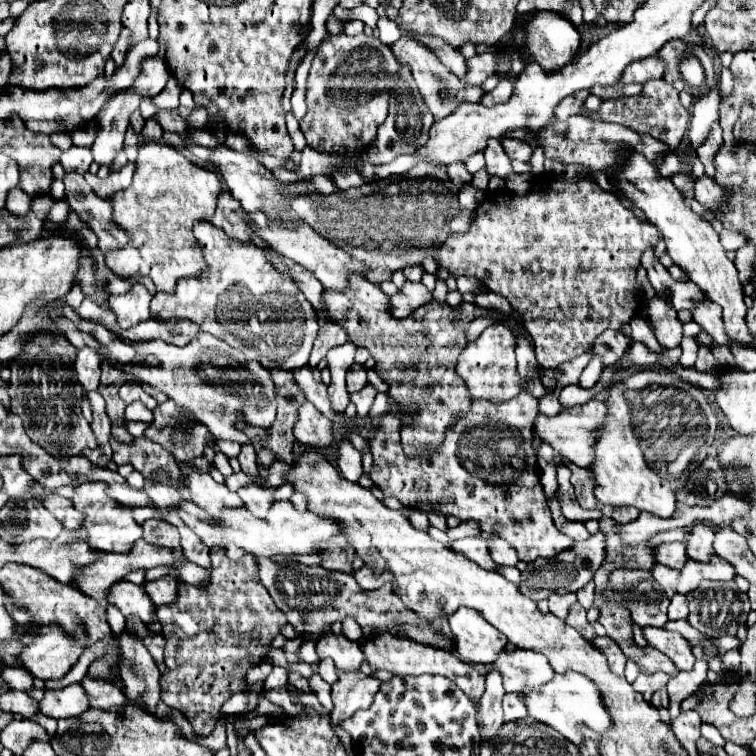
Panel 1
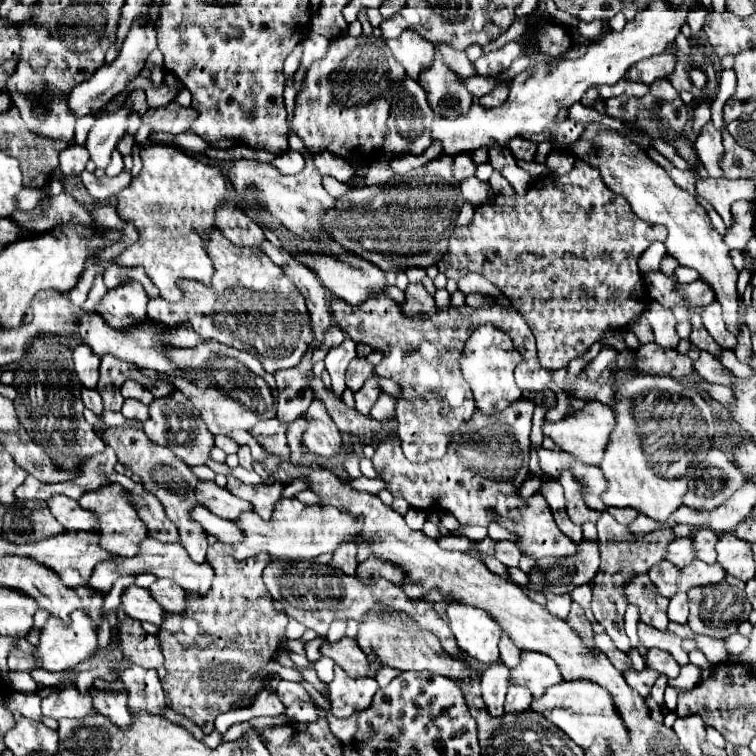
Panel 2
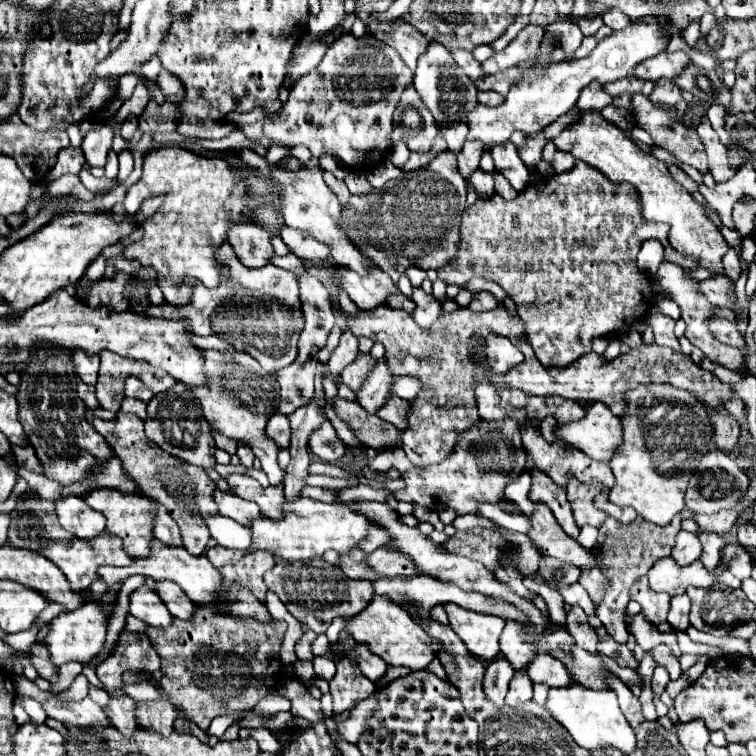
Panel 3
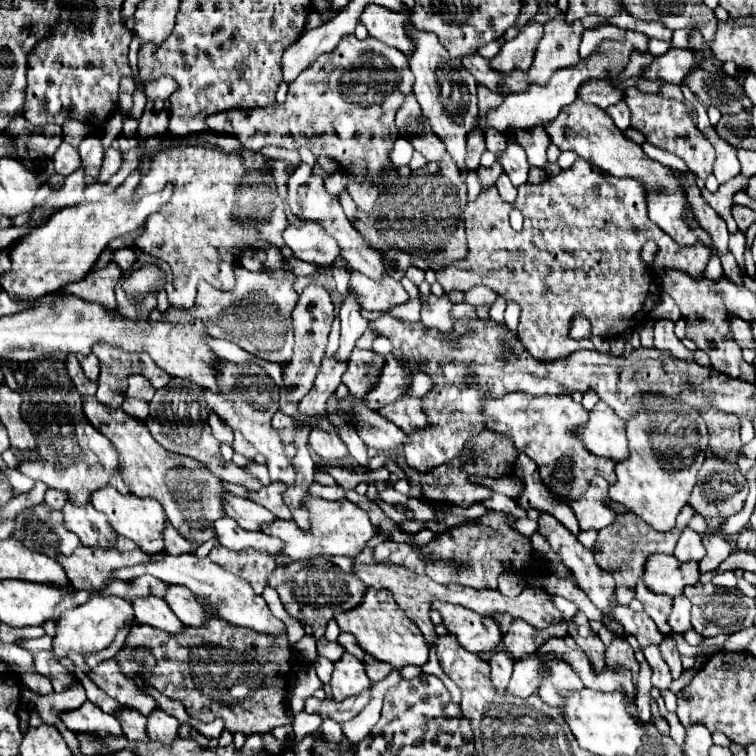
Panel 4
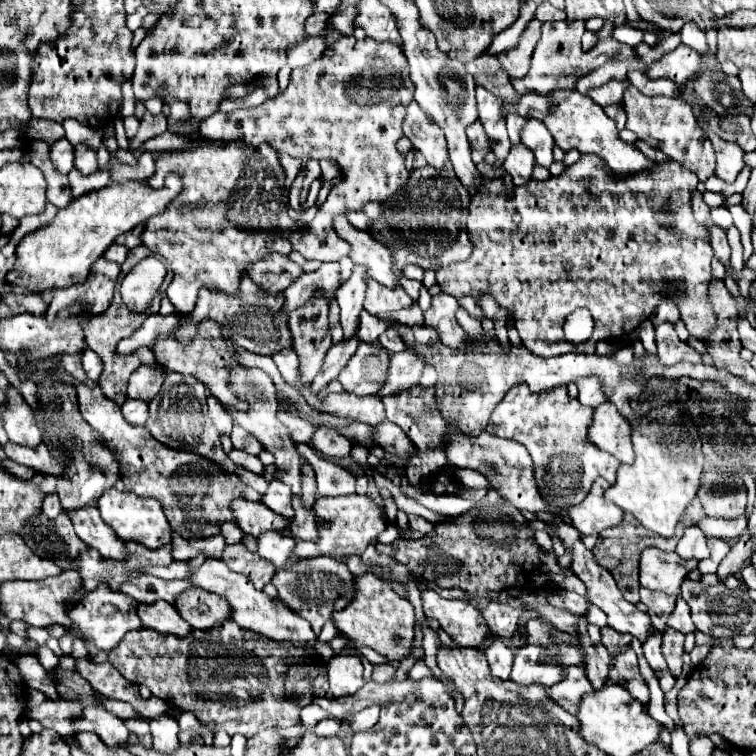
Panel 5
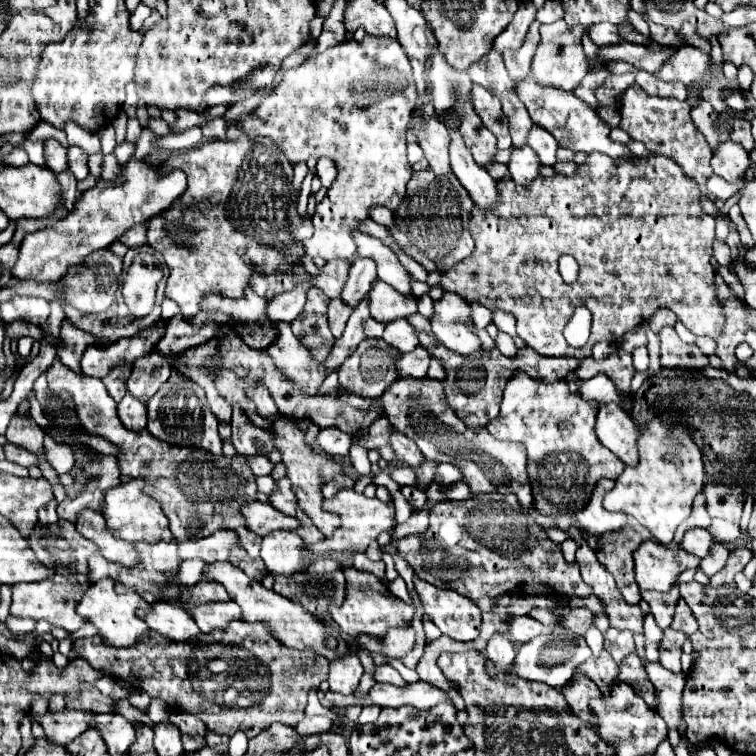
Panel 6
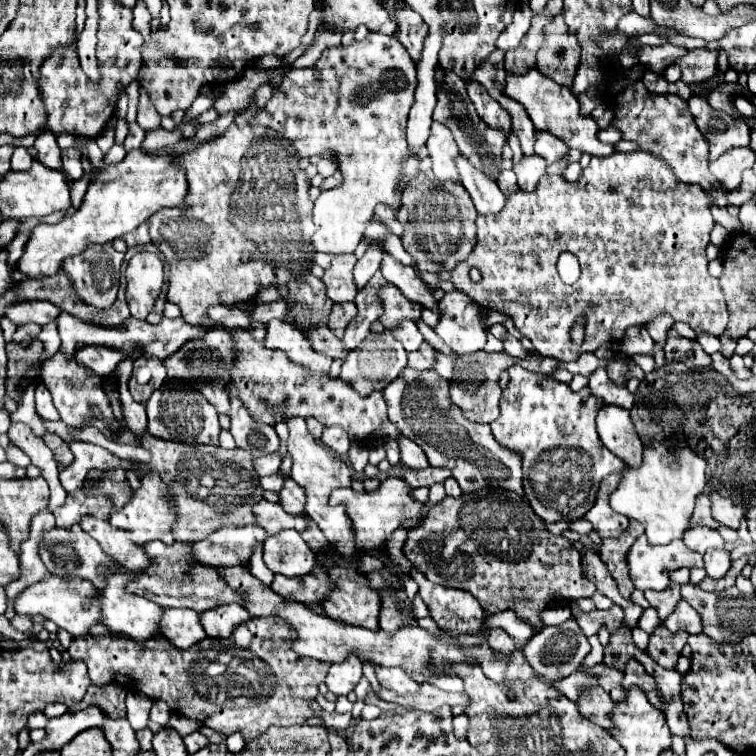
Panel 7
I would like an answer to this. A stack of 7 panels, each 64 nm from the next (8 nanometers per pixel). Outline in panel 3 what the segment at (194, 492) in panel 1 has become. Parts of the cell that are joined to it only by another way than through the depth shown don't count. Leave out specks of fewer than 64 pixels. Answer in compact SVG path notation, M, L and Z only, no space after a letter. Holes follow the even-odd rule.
M216 490L214 498L216 498L216 504L218 504L218 514L234 518L242 526L250 528L254 520L262 518L262 512L260 512L258 504L254 504L250 500L244 500L240 496L234 496L234 494L222 492L222 490Z

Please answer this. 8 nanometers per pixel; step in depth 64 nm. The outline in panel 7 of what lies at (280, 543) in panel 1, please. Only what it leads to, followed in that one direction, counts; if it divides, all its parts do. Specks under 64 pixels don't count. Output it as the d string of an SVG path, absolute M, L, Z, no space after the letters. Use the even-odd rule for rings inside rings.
M388 476L384 480L380 480L380 486L372 492L356 492L352 488L336 488L330 494L330 504L340 504L344 502L348 508L348 514L352 516L352 522L356 524L356 542L360 544L360 548L382 548L392 534L404 526L404 524L418 524L422 520L424 502L418 502L412 496L414 488L396 476Z

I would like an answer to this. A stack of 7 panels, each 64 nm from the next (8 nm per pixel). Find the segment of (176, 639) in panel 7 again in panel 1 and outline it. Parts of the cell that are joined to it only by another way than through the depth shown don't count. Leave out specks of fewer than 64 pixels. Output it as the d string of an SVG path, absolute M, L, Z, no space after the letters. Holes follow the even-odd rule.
M122 580L110 588L108 602L118 606L126 618L138 616L144 624L150 624L156 614L156 606L152 604L152 600L148 600L144 586L136 586L128 580Z

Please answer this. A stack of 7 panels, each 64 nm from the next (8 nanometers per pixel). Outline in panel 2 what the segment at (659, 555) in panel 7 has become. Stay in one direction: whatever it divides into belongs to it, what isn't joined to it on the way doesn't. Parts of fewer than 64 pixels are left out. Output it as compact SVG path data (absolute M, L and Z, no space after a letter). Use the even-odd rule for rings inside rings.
M662 560L650 568L648 576L662 596L672 598L676 592L688 592L694 586L718 584L724 580L726 572L720 568L720 564L708 566L700 560L694 560L684 568L676 568L672 562Z

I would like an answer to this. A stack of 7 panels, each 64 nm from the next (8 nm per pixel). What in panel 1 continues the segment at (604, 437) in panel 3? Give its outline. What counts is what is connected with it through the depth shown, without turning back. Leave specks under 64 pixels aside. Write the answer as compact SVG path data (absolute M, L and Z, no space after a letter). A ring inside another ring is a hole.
M592 398L590 402L586 402L582 406L574 406L570 410L564 410L552 418L538 416L534 422L534 430L538 432L542 442L548 442L562 458L574 462L576 466L588 468L594 462L594 456L596 456L594 448L596 448L596 442L600 436L600 428L606 422L606 416L608 416L606 404L602 400Z

